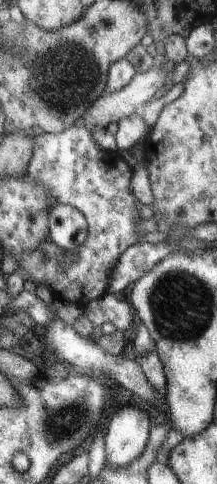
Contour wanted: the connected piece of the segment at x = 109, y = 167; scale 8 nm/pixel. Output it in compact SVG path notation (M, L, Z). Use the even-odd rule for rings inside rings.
M76 124L61 132L46 132L34 137L35 150L29 167L32 179L44 182L53 203L68 204L77 209L87 223L87 234L72 258L52 239L34 253L26 253L18 266L27 279L36 285L48 286L56 298L62 298L84 309L88 302L102 298L110 283L110 273L128 245L134 244L136 235L132 219L138 215L134 197L128 189L132 171L125 155L110 155L96 145L90 132Z

